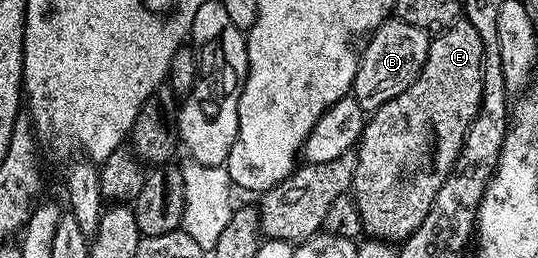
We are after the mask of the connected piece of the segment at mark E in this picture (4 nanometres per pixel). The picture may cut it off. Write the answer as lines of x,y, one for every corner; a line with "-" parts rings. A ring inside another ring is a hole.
463,18
449,28
431,37
428,57
416,81
398,98
377,108
367,117
360,143
355,149
356,169
352,175
350,195
356,201
358,214
369,237
389,242
403,242
426,218
432,209
442,182
452,175
456,159
464,145
466,134
474,122
482,102
482,74
484,73
484,43
478,38
478,30

